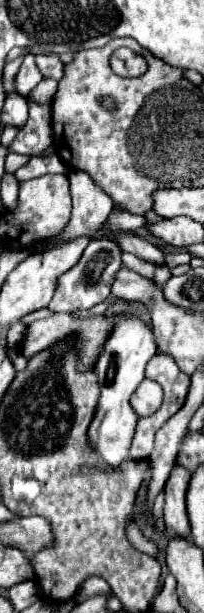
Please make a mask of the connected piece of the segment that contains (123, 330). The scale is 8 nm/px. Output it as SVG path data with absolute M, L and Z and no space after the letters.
M123 315L117 319L115 329L105 343L103 353L99 355L95 369L99 375L101 397L97 401L97 409L87 431L87 439L93 453L111 469L117 469L125 461L125 457L129 457L133 433L137 427L137 413L133 413L133 407L129 405L129 397L145 379L143 375L145 365L155 355L155 351L157 345L153 341L151 329L135 315Z

